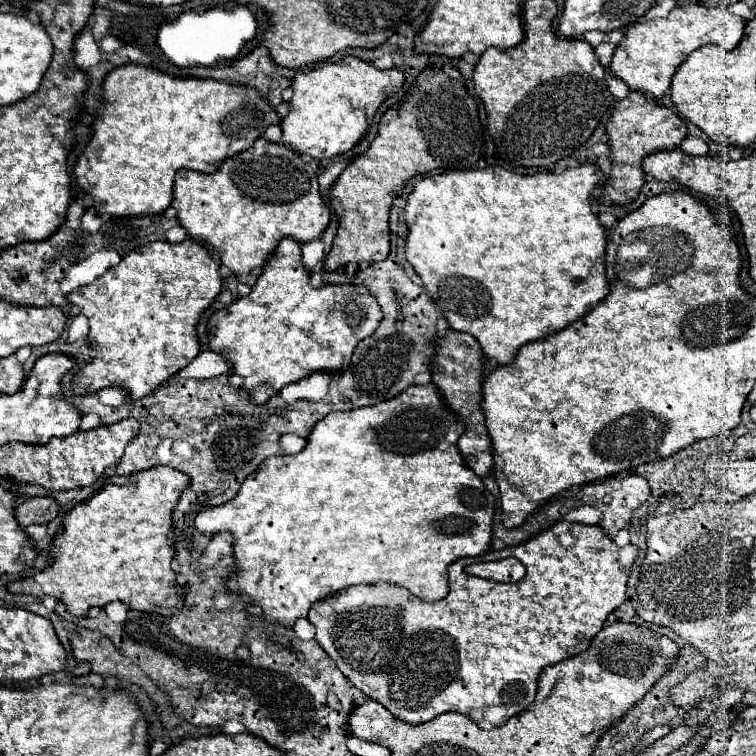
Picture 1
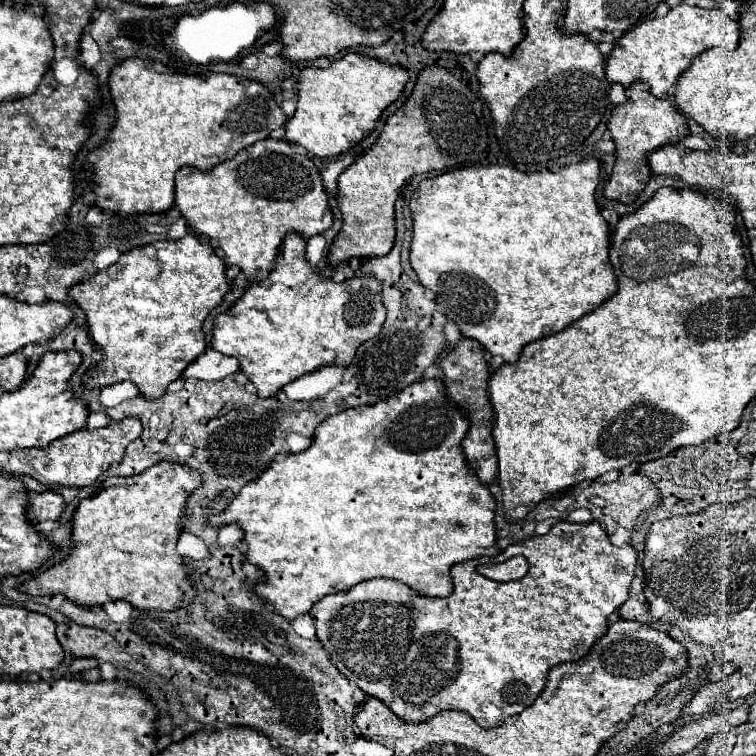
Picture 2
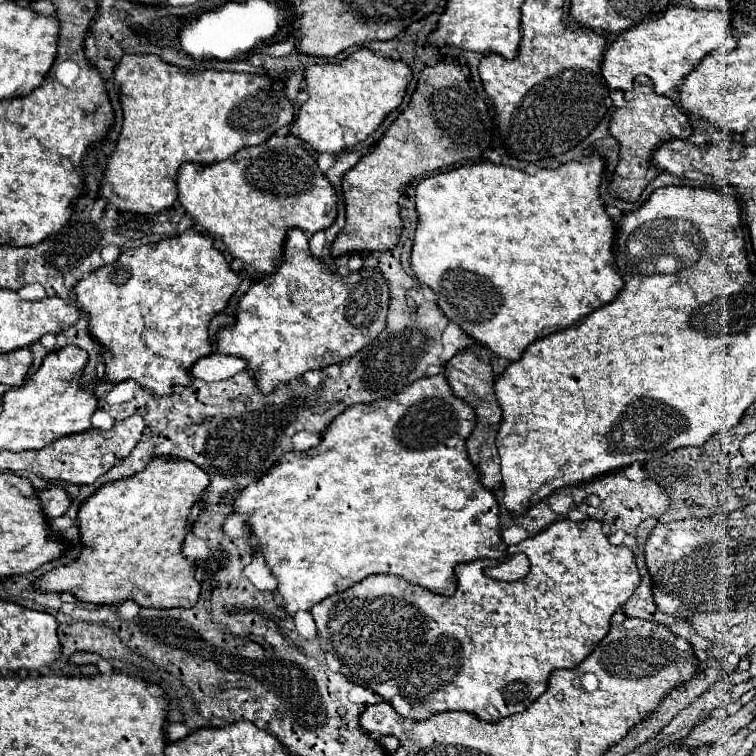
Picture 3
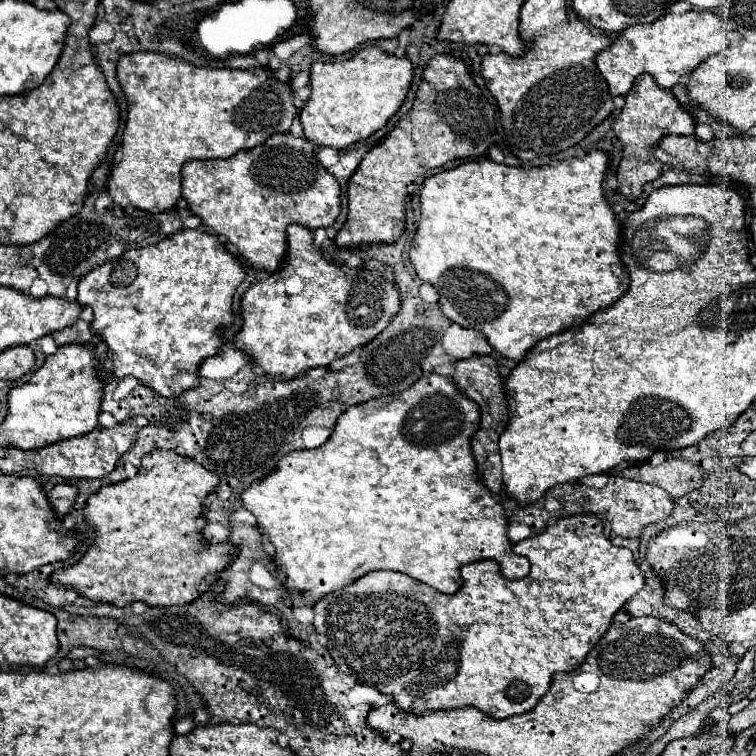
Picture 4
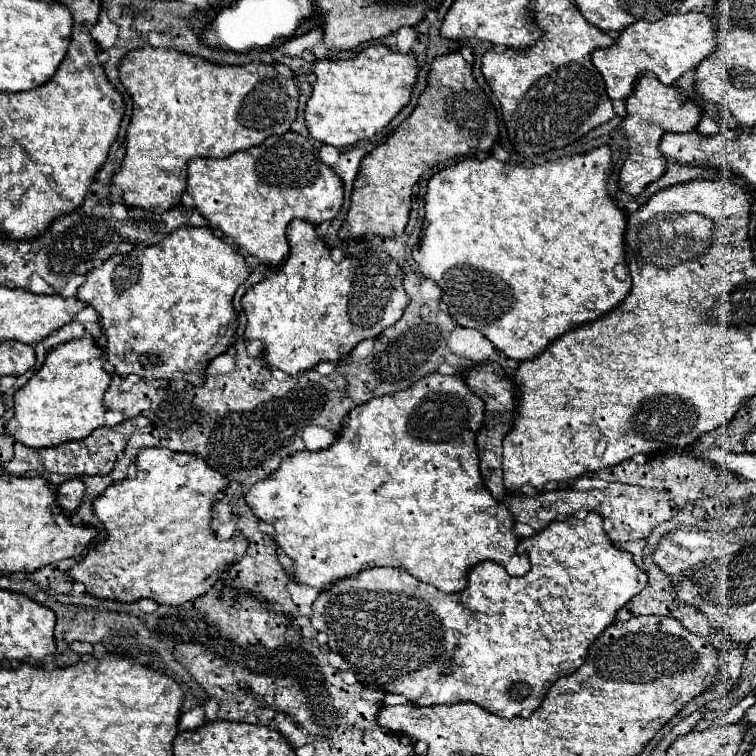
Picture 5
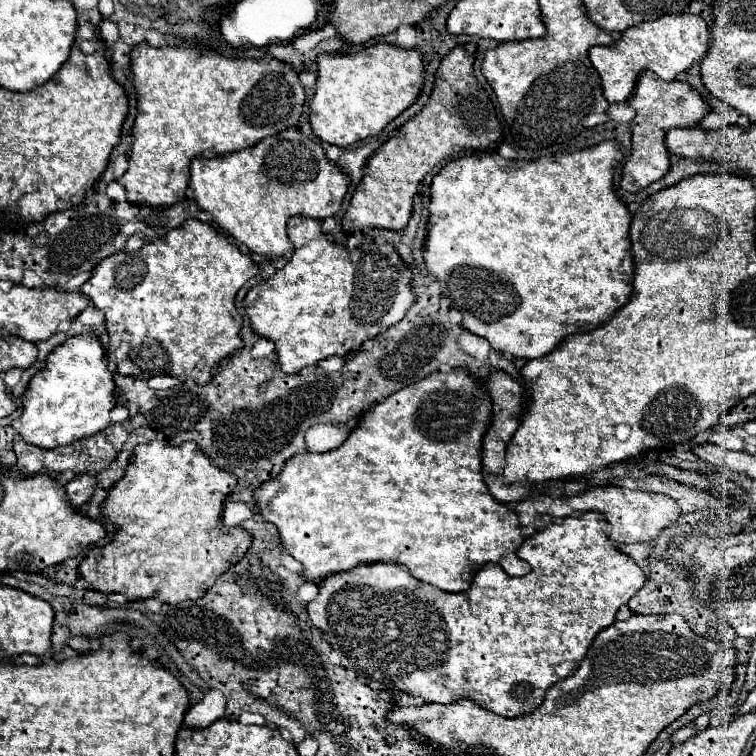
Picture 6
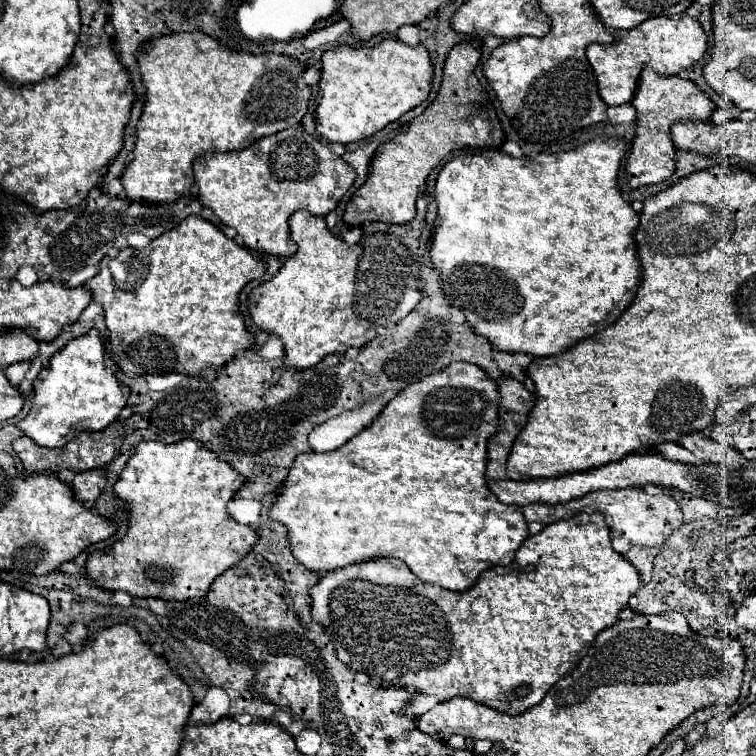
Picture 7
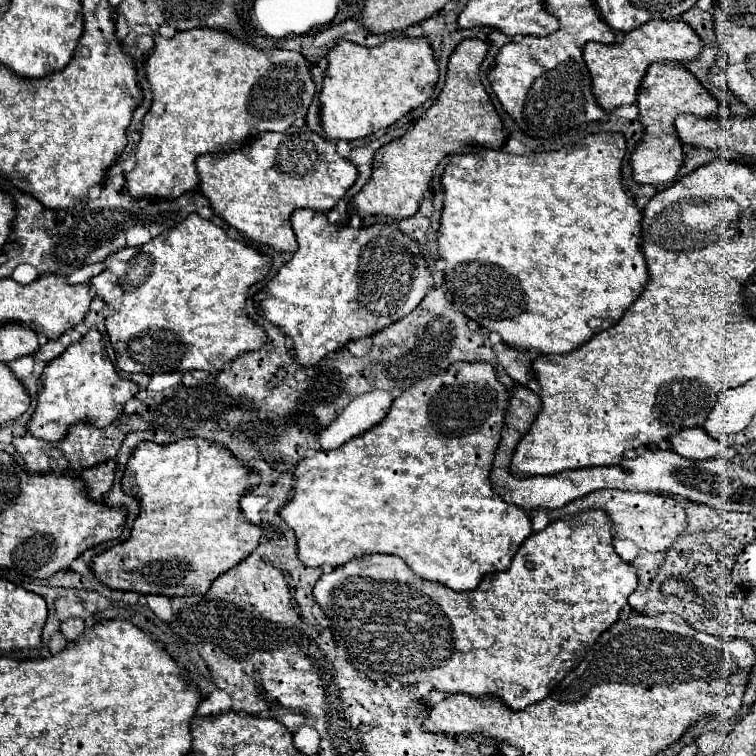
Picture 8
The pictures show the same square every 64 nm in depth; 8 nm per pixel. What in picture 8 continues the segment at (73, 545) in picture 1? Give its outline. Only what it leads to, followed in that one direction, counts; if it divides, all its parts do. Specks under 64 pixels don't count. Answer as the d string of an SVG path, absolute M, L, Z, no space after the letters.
M184 438L162 446L154 442L140 442L126 464L126 474L122 480L124 490L140 500L140 516L136 518L132 534L126 542L94 556L94 572L106 586L124 592L134 590L170 598L206 594L212 582L250 556L262 538L276 538L272 526L254 524L240 512L242 494L256 488L258 484L260 476L250 466L240 464L240 460L236 460L236 456L232 456L232 452L218 442L202 438Z

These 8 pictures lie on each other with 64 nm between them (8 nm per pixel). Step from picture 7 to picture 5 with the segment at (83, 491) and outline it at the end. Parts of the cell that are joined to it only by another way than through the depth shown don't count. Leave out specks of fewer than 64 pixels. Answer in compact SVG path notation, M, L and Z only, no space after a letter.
M72 478L72 480L66 480L64 484L60 484L58 502L64 508L64 512L68 512L68 514L76 512L78 506L82 504L84 492L86 492L86 486L80 478Z

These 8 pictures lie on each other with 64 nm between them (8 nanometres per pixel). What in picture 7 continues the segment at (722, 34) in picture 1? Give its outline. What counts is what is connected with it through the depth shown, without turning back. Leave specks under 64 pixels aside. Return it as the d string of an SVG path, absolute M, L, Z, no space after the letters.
M652 18L628 30L628 34L614 44L590 44L586 48L586 58L596 74L598 94L604 100L604 104L620 106L634 98L636 82L640 78L642 68L649 65L662 76L672 76L698 62L704 56L706 48L706 32L694 18Z

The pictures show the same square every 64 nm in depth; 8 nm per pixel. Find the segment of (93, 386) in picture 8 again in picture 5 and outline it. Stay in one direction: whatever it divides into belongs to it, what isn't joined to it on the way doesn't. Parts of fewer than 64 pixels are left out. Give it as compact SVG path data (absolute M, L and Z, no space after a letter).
M90 336L52 348L44 366L16 392L16 414L6 424L6 432L26 446L52 448L64 442L82 440L96 428L104 426L104 392L110 386L110 374L102 366L102 350Z

